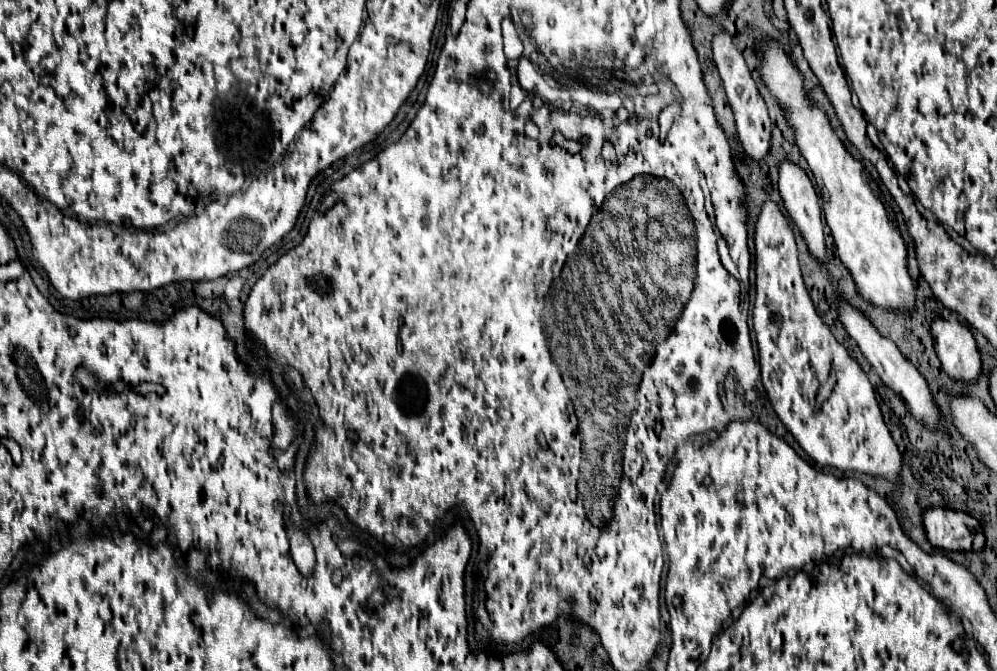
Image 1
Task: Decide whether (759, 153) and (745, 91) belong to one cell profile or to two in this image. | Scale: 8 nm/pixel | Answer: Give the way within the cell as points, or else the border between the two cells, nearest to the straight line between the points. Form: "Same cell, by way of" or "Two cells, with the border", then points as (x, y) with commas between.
Same cell, by way of (746, 131)

